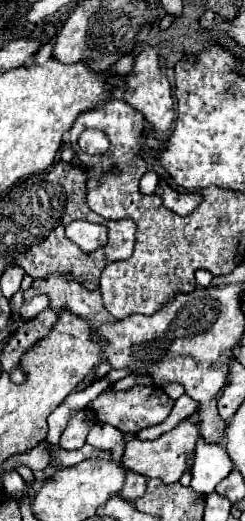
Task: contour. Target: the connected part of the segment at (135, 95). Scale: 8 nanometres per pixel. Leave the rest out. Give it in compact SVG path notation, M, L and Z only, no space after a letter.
M158 46L148 48L136 56L132 72L126 74L126 92L124 92L124 102L140 110L146 118L146 122L156 130L156 132L166 132L172 126L174 120L174 102L172 102L172 90L168 84L166 74L162 74L158 66Z

